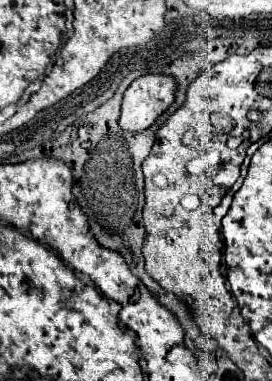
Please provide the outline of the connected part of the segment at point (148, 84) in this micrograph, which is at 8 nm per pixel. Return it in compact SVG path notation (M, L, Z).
M143 75L125 91L119 127L127 133L149 129L157 117L173 103L175 81L169 75Z

